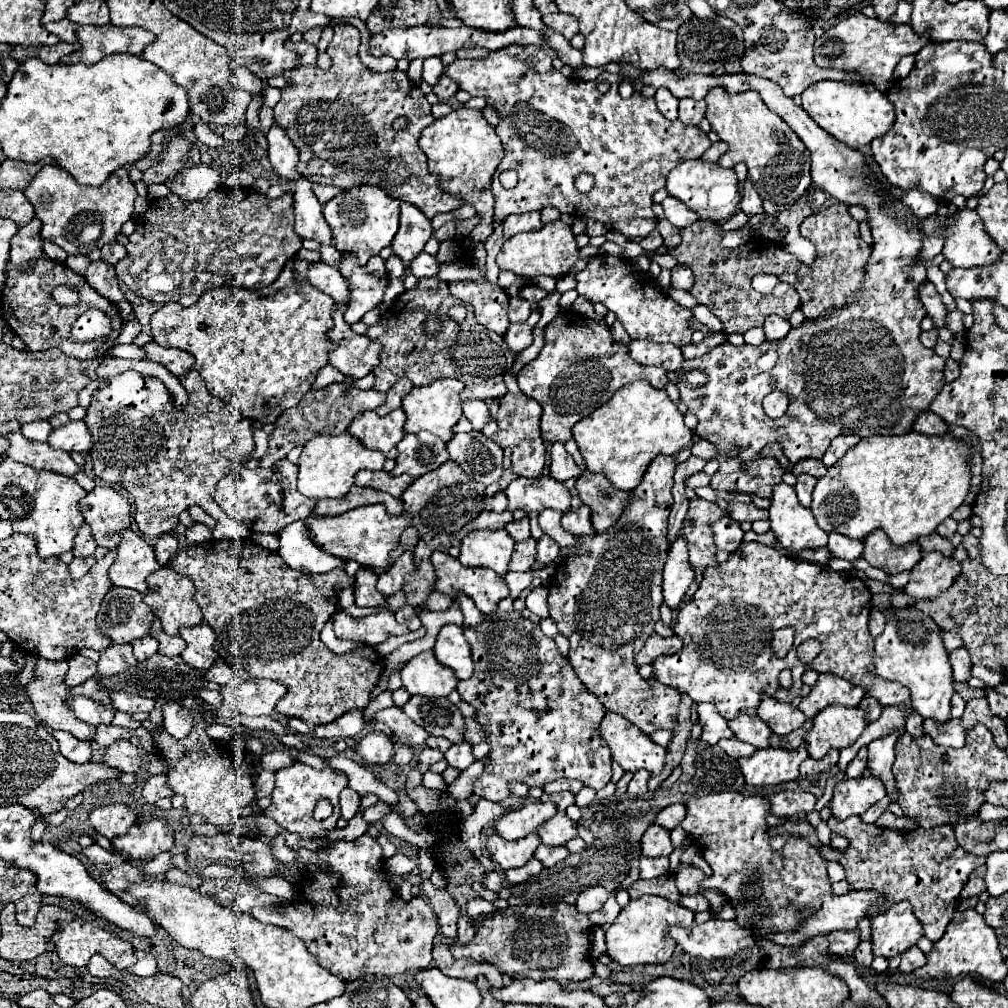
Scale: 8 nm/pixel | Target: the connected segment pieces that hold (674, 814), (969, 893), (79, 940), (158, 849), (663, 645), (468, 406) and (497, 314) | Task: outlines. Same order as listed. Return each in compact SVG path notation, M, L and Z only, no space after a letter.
M676 803L676 805L670 805L666 809L662 809L656 817L656 823L666 827L666 829L676 829L680 825L680 821L686 817L686 805L682 803Z
M982 865L982 867L978 867L978 869L970 875L966 887L964 887L962 893L960 893L962 899L970 899L970 897L976 897L976 895L980 895L982 891L986 891L986 885L984 885L984 873L986 873L986 867Z
M74 919L72 923L68 923L68 927L62 927L58 933L54 933L52 943L56 945L56 953L62 959L62 963L72 965L72 967L84 967L94 953L100 953L116 969L128 969L136 959L134 957L134 947L132 947L130 941L124 941L118 935L108 933L98 923L92 923L92 921L86 923L82 919Z
M152 819L148 823L136 823L126 835L118 835L110 843L116 853L132 861L144 861L146 857L170 851L174 847L174 831L166 819Z
M652 633L646 639L642 651L636 655L636 665L642 667L646 663L654 663L654 659L660 657L660 655L674 655L674 653L678 653L682 649L682 645L684 643L682 643L682 639L678 635L660 637L658 633Z
M470 399L470 401L464 401L462 403L462 411L464 411L464 417L472 423L472 427L476 431L482 431L482 427L488 423L490 419L490 413L488 409L484 409L486 405L478 399Z
M454 281L448 283L450 293L456 299L468 301L474 305L474 317L486 329L504 337L508 331L508 295L502 289L494 289L488 281L474 283L474 281Z

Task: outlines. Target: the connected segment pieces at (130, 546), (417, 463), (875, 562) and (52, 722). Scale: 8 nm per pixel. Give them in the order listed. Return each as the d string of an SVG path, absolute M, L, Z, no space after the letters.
M124 529L118 545L118 557L108 571L112 585L148 593L150 587L146 585L146 577L158 569L160 565L154 557L152 545L148 545L138 533Z
M420 431L416 435L404 435L396 449L398 449L396 467L390 471L390 475L394 477L408 473L410 477L418 479L420 475L434 471L444 461L448 461L446 443L426 431Z
M878 529L864 539L864 559L872 567L878 567L888 575L902 573L910 571L922 559L922 549L918 547L918 543L898 547L888 539L882 529Z
M38 659L36 663L36 675L40 677L38 681L32 681L26 685L26 695L34 707L34 711L38 713L40 721L44 725L48 725L50 729L62 729L62 731L68 731L72 735L76 735L78 739L84 739L84 741L92 741L94 739L94 733L96 733L96 727L80 721L66 705L66 701L70 699L70 687L64 683L64 675L68 671L68 661L62 659L62 661L48 661L48 659Z

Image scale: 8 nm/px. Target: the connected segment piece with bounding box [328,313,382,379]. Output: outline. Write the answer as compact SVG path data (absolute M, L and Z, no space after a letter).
M342 313L334 315L334 329L328 337L338 345L336 351L330 351L330 365L340 373L360 379L366 377L378 363L382 345L378 341L370 341L364 335L356 335L350 325L344 321Z

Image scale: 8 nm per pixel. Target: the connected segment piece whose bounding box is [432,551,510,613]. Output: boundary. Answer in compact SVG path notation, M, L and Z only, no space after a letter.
M442 551L432 553L432 563L438 575L436 591L446 595L462 591L482 613L494 613L498 601L510 593L504 577L486 567L464 567L458 559Z

